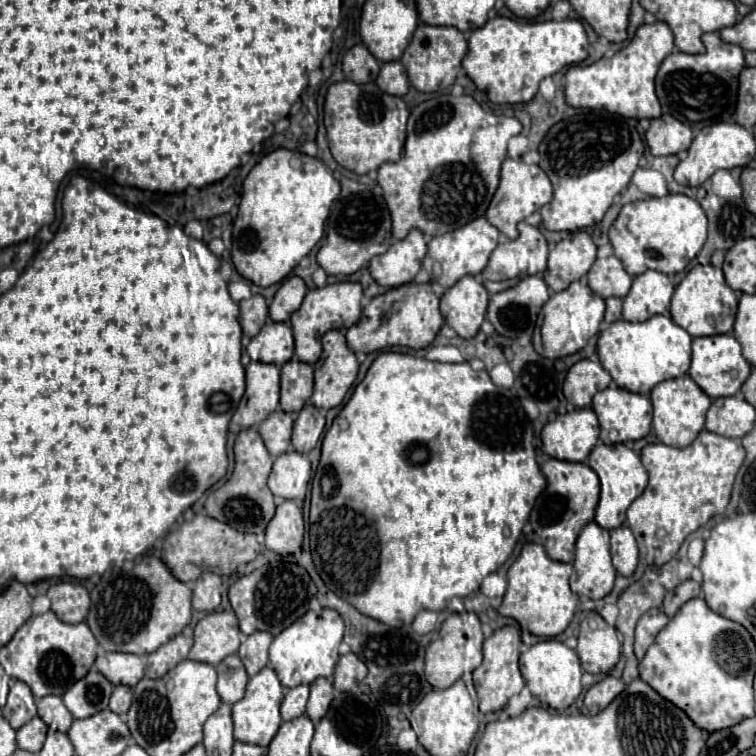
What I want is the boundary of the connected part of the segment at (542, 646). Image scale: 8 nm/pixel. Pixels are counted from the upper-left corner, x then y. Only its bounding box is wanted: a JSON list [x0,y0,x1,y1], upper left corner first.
[519,640,583,712]

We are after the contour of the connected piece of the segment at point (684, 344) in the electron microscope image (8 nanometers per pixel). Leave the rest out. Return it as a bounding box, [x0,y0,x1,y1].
[597,314,693,394]

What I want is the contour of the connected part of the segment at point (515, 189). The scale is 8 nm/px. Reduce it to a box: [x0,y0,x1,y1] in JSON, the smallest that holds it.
[487,158,551,240]

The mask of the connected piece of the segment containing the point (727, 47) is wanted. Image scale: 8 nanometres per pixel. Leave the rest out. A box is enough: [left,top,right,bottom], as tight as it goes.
[655,32,745,132]

